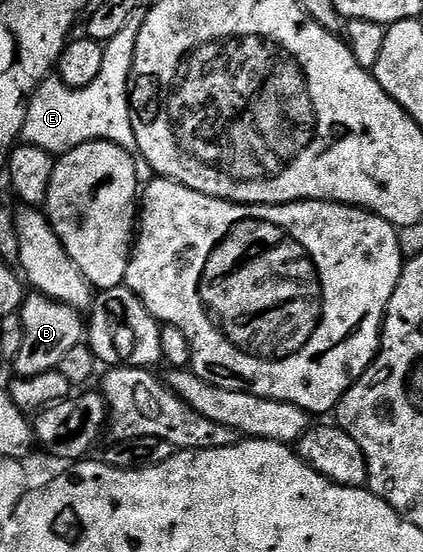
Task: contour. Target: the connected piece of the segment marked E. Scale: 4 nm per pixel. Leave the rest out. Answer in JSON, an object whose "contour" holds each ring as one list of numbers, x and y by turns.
{"contour":[[139,24,128,25,119,35,114,35,112,41,104,45,102,71,98,71,98,79,94,79,94,83,81,89,70,89,62,83,62,79,58,75,45,77,44,82,36,86,35,91,29,96,26,123,22,134,23,140,34,147,42,147,42,151,53,155,69,153,74,147,85,145,88,141,109,141,122,147,127,153,139,154,140,148,136,142,128,106,128,87,132,83,134,47,139,30]]}

